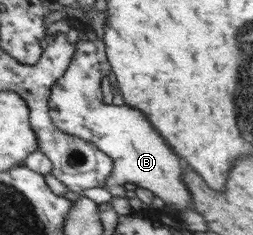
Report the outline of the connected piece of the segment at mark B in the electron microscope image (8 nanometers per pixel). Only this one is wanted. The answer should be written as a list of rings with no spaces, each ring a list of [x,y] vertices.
[[[75,18],[67,19],[70,28],[78,29],[79,41],[77,41],[77,53],[73,57],[70,75],[60,79],[58,88],[54,89],[54,95],[49,99],[49,107],[53,123],[65,133],[94,143],[103,153],[109,155],[113,163],[113,172],[111,177],[106,181],[105,188],[111,192],[111,195],[117,197],[126,197],[124,194],[125,183],[135,183],[138,187],[150,189],[157,197],[160,197],[165,203],[170,203],[177,210],[177,213],[183,209],[191,208],[192,201],[190,193],[185,189],[183,175],[181,175],[181,163],[179,157],[171,151],[171,147],[163,141],[163,137],[151,127],[151,123],[145,119],[145,115],[129,105],[107,105],[103,101],[103,91],[101,90],[101,81],[103,77],[111,74],[105,43],[97,37],[97,33],[90,26],[81,23]]]

